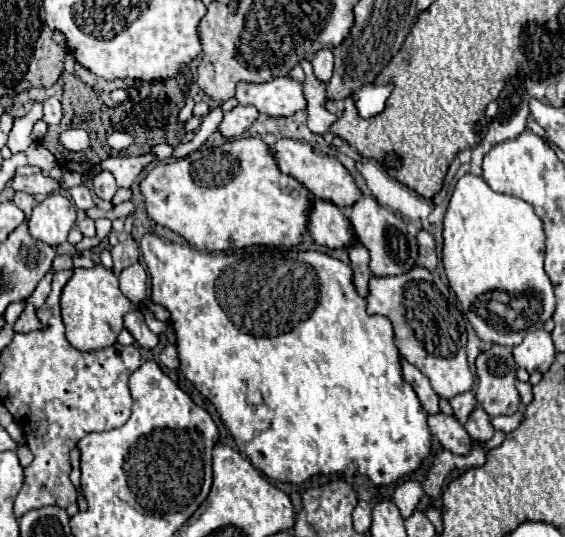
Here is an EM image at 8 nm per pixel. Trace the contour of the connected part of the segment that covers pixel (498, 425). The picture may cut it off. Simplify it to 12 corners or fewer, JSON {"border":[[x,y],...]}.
{"border":[[523,410],[492,418],[495,430],[509,433],[520,425]]}

